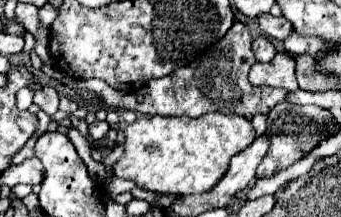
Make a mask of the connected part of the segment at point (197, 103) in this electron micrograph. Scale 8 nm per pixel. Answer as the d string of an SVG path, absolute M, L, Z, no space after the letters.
M236 22L222 40L218 40L206 56L200 60L180 66L174 74L156 78L148 82L148 94L144 102L138 106L142 114L160 114L160 116L190 116L198 118L206 112L222 112L226 116L254 116L254 114L268 114L278 102L286 100L288 90L282 88L266 88L266 86L252 86L248 82L248 70L256 62L252 54L252 36L242 22Z

